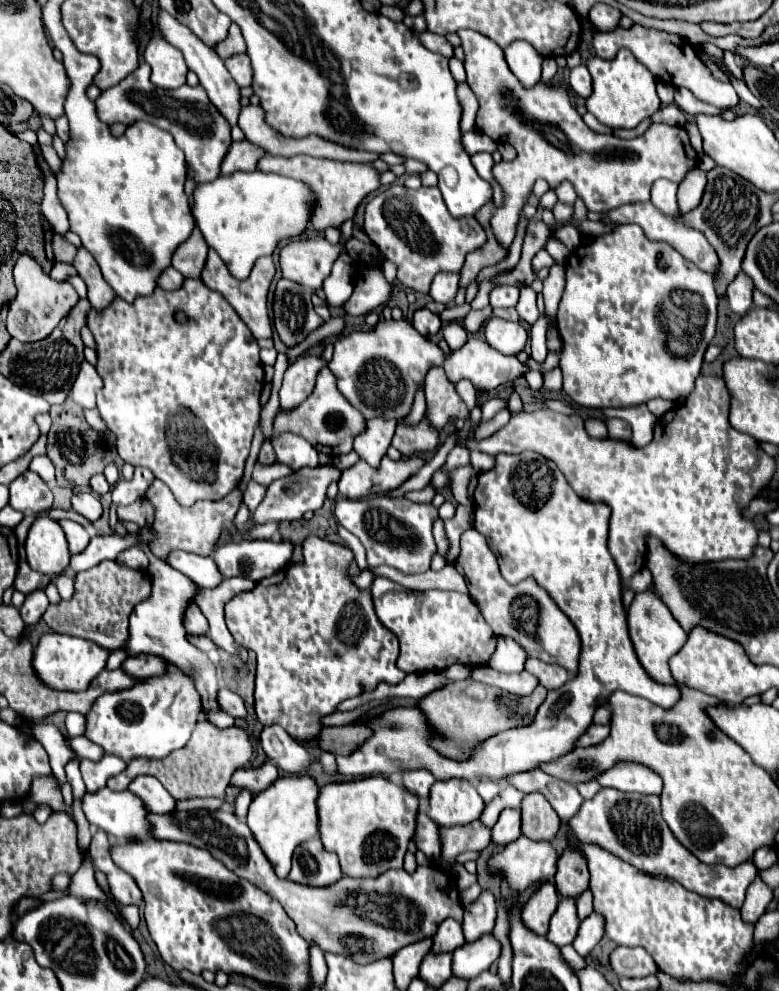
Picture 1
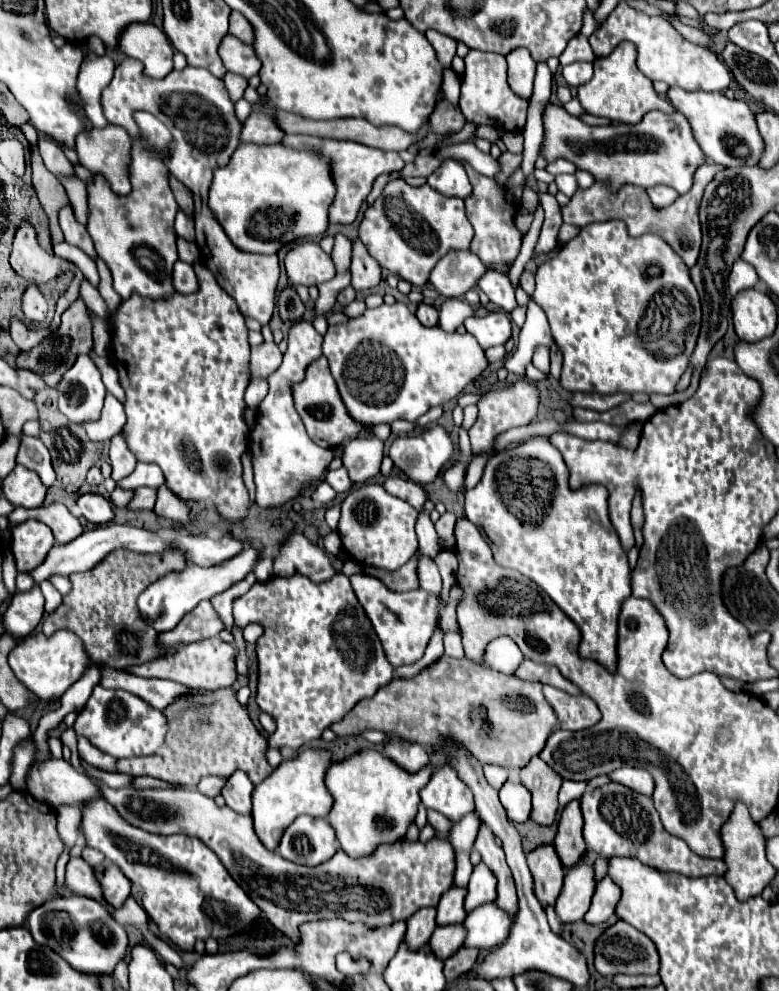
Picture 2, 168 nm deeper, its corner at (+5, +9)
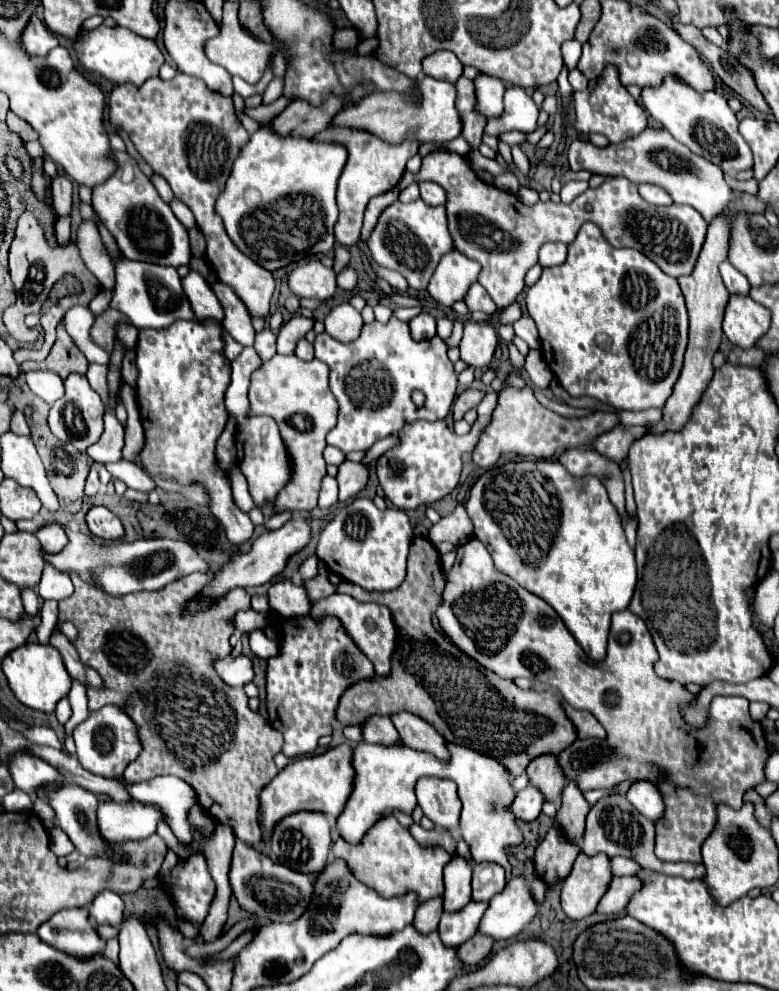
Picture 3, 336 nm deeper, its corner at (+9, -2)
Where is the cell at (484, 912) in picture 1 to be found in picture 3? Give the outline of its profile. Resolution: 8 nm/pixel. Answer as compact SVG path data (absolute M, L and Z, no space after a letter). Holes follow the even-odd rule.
M493 862L473 866L473 900L489 902L505 888L505 868Z

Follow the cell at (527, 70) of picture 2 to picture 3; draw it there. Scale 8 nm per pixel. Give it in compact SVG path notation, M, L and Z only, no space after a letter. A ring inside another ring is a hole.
M519 86L505 90L505 108L499 118L493 118L493 122L487 122L485 134L499 136L503 132L525 132L531 134L537 128L537 116L539 108L535 106L533 98L527 96L527 92Z

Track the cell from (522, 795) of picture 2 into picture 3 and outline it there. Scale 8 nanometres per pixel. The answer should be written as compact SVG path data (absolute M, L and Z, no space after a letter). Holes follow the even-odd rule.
M527 786L525 790L517 792L517 798L515 798L511 810L515 812L515 816L519 820L533 820L533 818L537 818L541 814L543 802L545 802L545 798L539 792L539 788Z

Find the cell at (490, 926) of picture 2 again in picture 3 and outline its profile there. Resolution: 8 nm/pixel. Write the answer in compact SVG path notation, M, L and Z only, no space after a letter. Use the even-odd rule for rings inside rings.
M513 876L505 890L491 898L489 908L479 924L479 932L495 940L513 938L533 922L537 912L539 906L531 896L525 876Z

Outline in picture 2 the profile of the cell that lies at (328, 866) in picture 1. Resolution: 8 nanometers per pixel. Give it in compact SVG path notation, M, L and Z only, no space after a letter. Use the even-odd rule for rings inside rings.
M301 815L285 829L277 851L287 861L315 867L331 859L335 849L339 849L339 841L327 819Z

